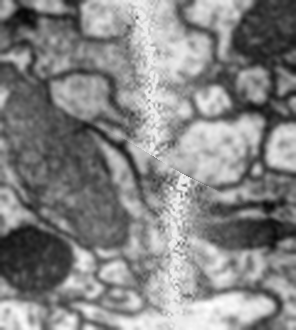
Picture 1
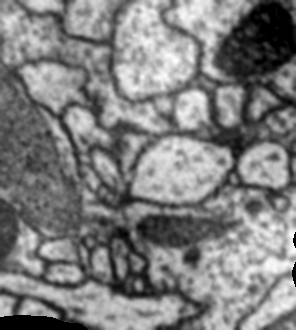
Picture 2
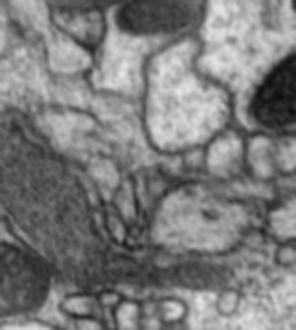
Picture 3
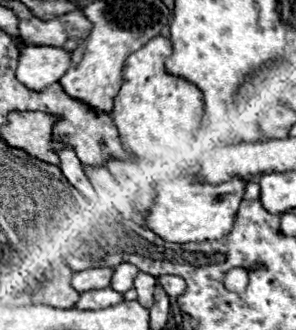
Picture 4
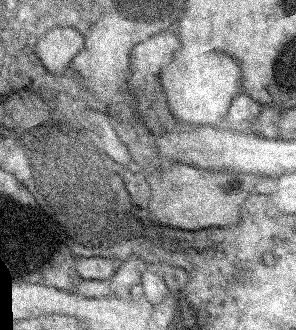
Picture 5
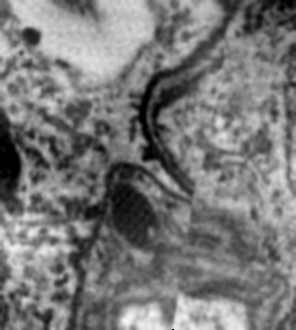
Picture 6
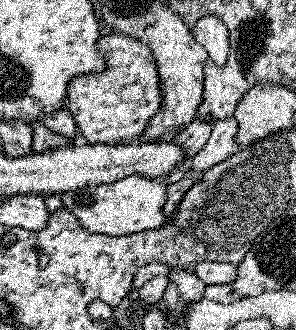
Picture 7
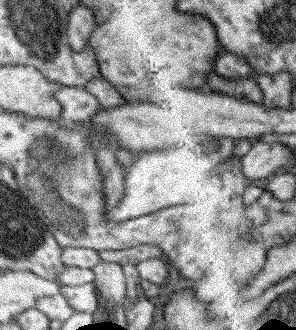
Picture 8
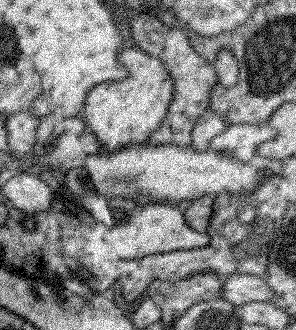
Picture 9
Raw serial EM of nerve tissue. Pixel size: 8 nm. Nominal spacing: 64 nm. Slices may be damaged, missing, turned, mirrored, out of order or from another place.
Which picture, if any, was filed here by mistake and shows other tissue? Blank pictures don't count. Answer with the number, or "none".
6

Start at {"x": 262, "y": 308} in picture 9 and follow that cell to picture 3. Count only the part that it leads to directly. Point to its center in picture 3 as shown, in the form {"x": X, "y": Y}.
{"x": 82, "y": 328}

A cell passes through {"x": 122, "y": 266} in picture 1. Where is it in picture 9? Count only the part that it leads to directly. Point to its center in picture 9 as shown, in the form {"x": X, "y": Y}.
{"x": 251, "y": 289}

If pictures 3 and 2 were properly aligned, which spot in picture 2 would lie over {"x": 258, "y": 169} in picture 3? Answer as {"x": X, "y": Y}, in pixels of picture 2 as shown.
{"x": 222, "y": 117}

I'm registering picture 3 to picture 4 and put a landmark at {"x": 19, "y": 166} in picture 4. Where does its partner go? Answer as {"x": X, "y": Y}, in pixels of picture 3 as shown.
{"x": 32, "y": 164}

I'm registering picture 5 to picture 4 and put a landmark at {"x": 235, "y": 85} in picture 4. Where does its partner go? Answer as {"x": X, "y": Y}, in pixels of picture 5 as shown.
{"x": 275, "y": 58}

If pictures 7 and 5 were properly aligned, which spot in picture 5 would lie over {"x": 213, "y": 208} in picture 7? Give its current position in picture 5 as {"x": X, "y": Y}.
{"x": 97, "y": 199}

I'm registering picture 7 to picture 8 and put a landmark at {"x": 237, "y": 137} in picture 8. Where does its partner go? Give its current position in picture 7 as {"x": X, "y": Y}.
{"x": 63, "y": 192}

